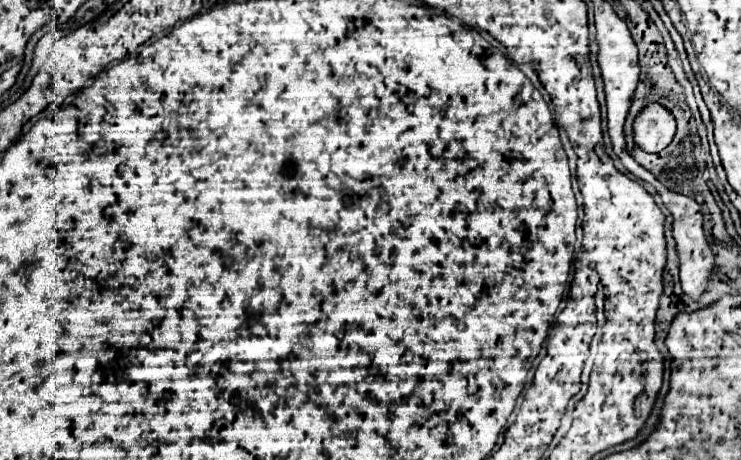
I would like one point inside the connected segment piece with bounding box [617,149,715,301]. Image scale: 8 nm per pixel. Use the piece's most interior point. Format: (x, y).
(697, 262)

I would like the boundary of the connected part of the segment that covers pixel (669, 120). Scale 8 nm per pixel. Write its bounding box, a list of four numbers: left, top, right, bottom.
[633,105,675,153]

